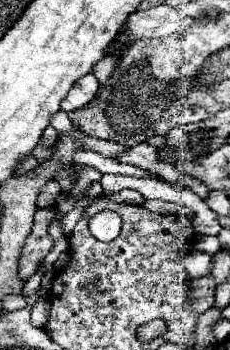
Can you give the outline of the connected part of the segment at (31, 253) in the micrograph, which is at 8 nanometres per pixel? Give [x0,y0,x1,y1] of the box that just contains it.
[19,209,55,281]

